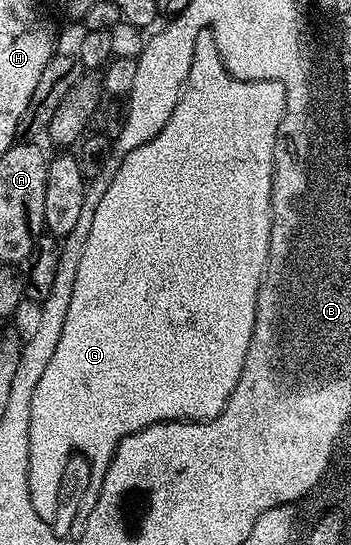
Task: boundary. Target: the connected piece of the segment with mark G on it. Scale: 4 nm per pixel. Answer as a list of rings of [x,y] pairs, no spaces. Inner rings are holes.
[[[202,30],[195,38],[195,50],[191,54],[191,70],[187,70],[181,97],[167,118],[167,126],[151,138],[139,150],[131,150],[117,165],[115,174],[109,178],[103,198],[91,221],[91,234],[83,246],[83,258],[79,258],[79,270],[75,274],[75,290],[71,290],[71,306],[67,306],[67,322],[63,322],[63,334],[59,334],[59,346],[51,354],[51,362],[43,369],[35,394],[31,398],[31,430],[29,431],[29,468],[51,468],[55,476],[67,474],[65,458],[77,448],[77,524],[84,528],[91,510],[95,510],[104,476],[116,448],[123,440],[123,430],[131,430],[131,435],[150,428],[152,424],[164,424],[171,420],[211,421],[227,406],[239,374],[243,372],[243,362],[251,346],[252,330],[255,328],[256,300],[261,286],[261,275],[265,259],[271,251],[269,239],[273,225],[271,210],[271,190],[273,189],[273,159],[277,127],[287,115],[287,89],[277,80],[236,80],[225,69],[221,61],[222,49],[212,31]],[[123,414],[127,420],[123,428],[117,426],[115,418]]]

